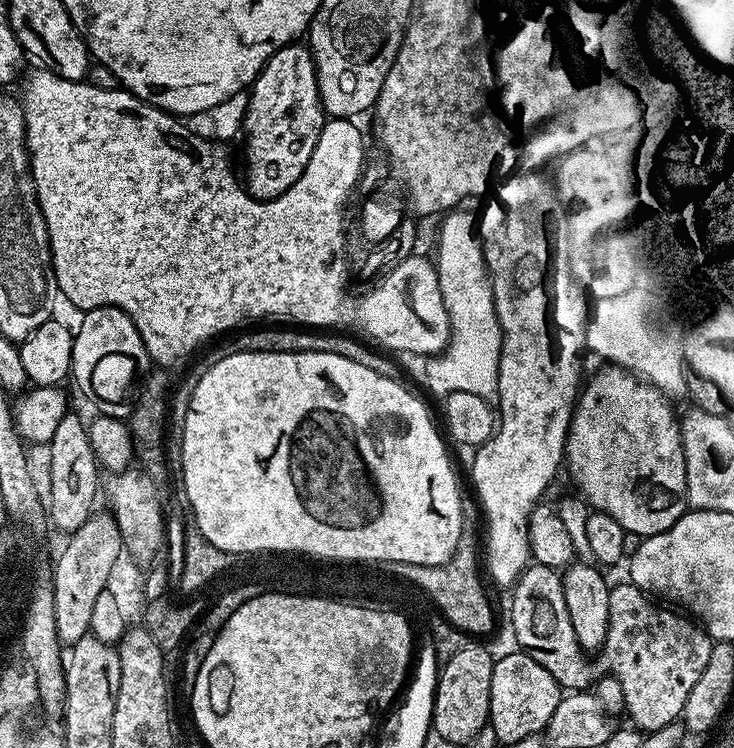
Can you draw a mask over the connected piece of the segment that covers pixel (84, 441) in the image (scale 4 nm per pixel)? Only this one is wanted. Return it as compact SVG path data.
M69 410L54 430L54 438L49 441L52 450L50 466L51 493L48 500L48 517L51 525L64 531L64 534L76 532L92 515L92 508L98 492L98 474L100 468L93 448L89 444L88 431L84 421Z

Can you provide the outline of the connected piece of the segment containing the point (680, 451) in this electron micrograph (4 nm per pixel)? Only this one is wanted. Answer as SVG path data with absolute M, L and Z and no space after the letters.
M604 366L601 369L601 372L593 374L592 381L589 384L587 381L583 385L576 401L576 406L572 409L572 421L568 427L568 442L566 445L566 472L568 468L573 482L580 487L581 493L579 492L579 495L595 511L610 514L610 518L614 518L614 522L618 522L618 526L622 526L625 532L633 532L645 537L670 530L670 526L674 526L674 522L681 520L689 507L686 466L684 465L684 444L680 441L678 412L676 416L675 410L672 409L673 401L664 395L664 391L661 388L654 387L647 380L641 380L639 376L635 376L632 372L627 372L624 368Z

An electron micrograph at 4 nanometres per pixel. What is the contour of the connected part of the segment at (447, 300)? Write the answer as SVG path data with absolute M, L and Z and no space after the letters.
M464 210L449 211L441 219L445 220L440 224L440 237L436 240L434 263L438 274L438 286L442 292L442 302L448 311L448 325L452 327L452 332L448 335L448 345L442 353L442 358L432 358L425 363L428 365L424 368L424 384L437 398L455 392L492 398L498 393L498 370L504 335L494 306L492 277L489 276L488 268L484 265L484 252L480 249L477 217L473 213L471 216L468 212L460 211Z

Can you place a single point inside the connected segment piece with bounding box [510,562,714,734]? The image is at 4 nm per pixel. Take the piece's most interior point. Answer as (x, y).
(658, 656)

